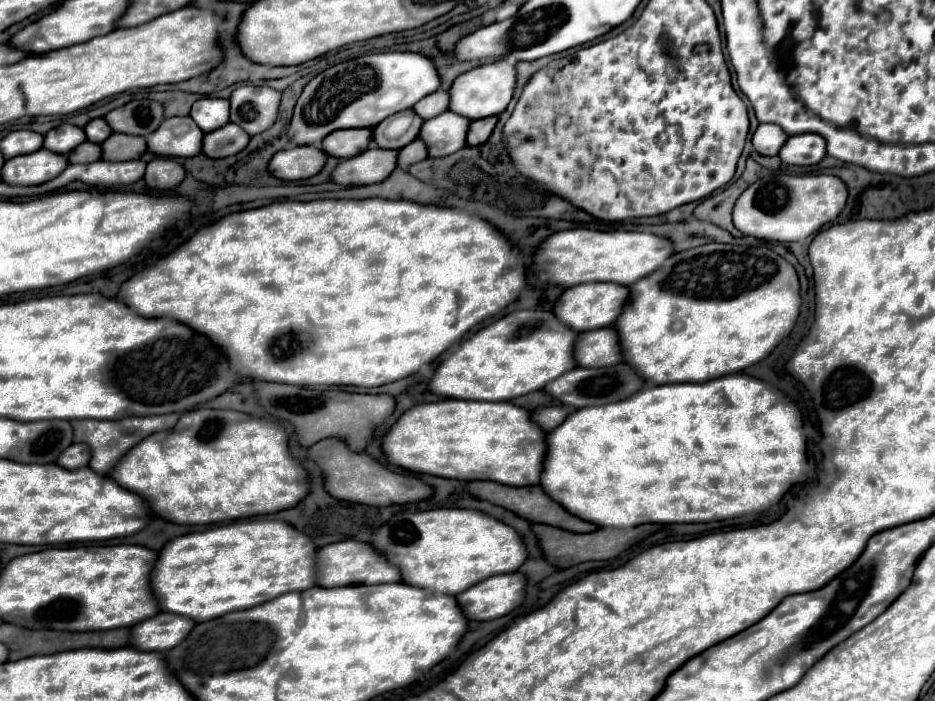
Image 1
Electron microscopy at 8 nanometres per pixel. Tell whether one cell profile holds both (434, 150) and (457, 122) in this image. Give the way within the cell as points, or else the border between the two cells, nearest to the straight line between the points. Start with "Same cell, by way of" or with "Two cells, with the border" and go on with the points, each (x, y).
Same cell, by way of (448, 149)

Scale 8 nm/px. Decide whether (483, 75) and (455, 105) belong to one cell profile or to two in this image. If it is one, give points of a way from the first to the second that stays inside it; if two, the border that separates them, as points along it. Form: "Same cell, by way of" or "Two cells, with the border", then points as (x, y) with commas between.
Same cell, by way of (468, 88)

